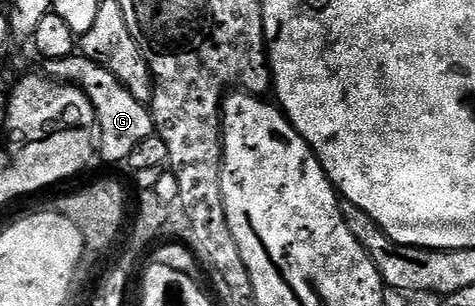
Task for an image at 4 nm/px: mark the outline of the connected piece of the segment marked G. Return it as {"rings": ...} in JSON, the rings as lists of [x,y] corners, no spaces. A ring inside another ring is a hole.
{"rings":[[[75,53],[63,59],[51,59],[45,64],[45,74],[49,78],[81,89],[92,101],[96,120],[96,151],[106,163],[125,164],[129,160],[132,149],[144,141],[144,137],[155,134],[154,118],[150,115],[147,104],[136,101],[108,69],[101,67],[96,61]]]}

